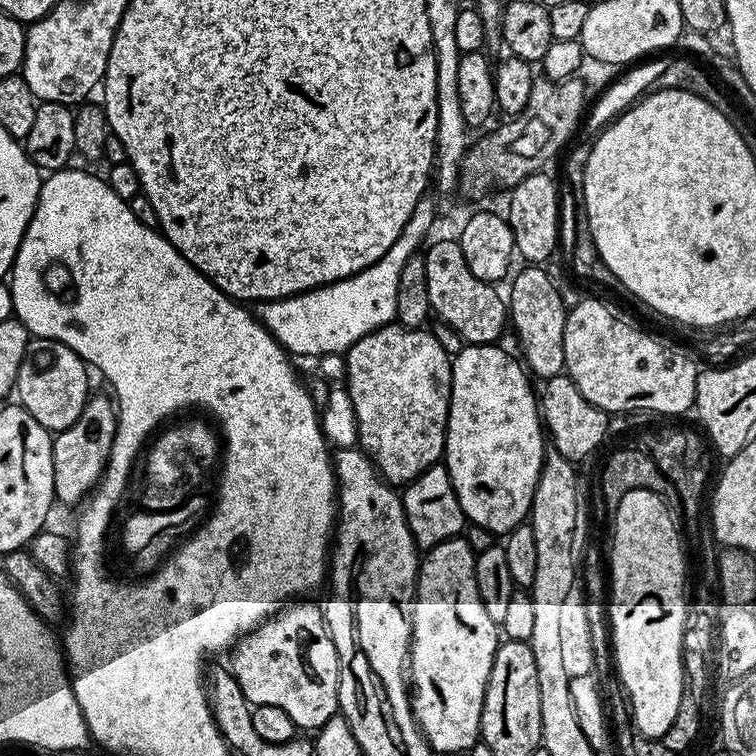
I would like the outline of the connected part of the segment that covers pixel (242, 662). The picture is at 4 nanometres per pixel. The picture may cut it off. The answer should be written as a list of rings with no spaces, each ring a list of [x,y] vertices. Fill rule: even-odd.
[[[311,599],[285,604],[269,620],[263,620],[252,632],[240,637],[230,652],[230,671],[249,705],[278,706],[278,710],[286,710],[286,714],[290,714],[297,729],[318,730],[329,718],[337,715],[340,706],[340,659],[332,636],[328,633],[328,624],[324,621],[323,607],[308,600]]]

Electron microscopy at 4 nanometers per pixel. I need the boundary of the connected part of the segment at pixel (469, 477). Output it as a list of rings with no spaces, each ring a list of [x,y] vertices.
[[[468,344],[454,357],[452,362],[452,401],[448,411],[448,433],[444,439],[444,455],[442,460],[448,469],[452,485],[458,494],[458,502],[462,506],[465,517],[471,523],[482,526],[486,530],[493,532],[493,534],[510,533],[518,525],[525,523],[529,519],[532,511],[534,490],[538,486],[538,478],[540,477],[540,471],[544,468],[544,457],[546,455],[546,433],[540,418],[538,396],[534,388],[532,392],[533,381],[526,371],[525,365],[515,355],[513,356],[508,352],[503,352],[500,346],[496,344]]]

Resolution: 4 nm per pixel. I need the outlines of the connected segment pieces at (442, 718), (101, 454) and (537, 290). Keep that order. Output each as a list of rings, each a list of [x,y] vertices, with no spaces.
[[[463,538],[447,540],[438,546],[427,549],[428,556],[419,561],[418,579],[416,581],[416,594],[412,605],[412,646],[410,649],[410,699],[412,701],[412,713],[416,724],[420,727],[420,733],[428,742],[428,747],[433,753],[440,752],[464,752],[467,753],[480,740],[480,723],[482,722],[482,702],[486,698],[486,686],[490,682],[490,670],[494,666],[494,654],[502,643],[501,629],[486,614],[486,606],[482,606],[482,598],[478,598],[478,586],[476,585],[476,558],[477,553]]]
[[[93,391],[86,406],[82,406],[82,414],[78,414],[78,422],[74,422],[74,426],[66,426],[66,430],[55,433],[52,437],[54,490],[59,503],[79,505],[104,475],[118,419],[117,405],[113,397],[105,392]]]
[[[524,266],[524,269],[518,272],[511,277],[512,289],[506,292],[510,328],[511,331],[512,328],[516,331],[516,340],[520,343],[521,353],[519,352],[519,355],[527,371],[537,381],[543,382],[564,372],[566,362],[564,335],[566,334],[568,309],[564,307],[563,300],[551,281],[547,267]]]

